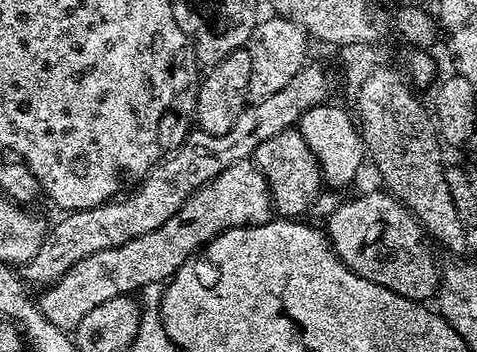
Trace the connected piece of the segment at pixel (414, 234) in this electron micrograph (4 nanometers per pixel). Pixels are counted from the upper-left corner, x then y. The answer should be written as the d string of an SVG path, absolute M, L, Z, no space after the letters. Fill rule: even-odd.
M378 190L367 191L356 199L344 198L336 211L325 219L331 248L350 271L365 277L365 281L373 281L373 285L381 285L406 299L434 300L441 267L435 264L432 244L425 238L419 220L407 208L386 190Z

